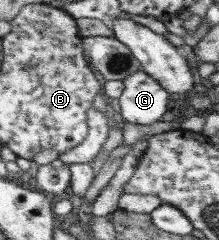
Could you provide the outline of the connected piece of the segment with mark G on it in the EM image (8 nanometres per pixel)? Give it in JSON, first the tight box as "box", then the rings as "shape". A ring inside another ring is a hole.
{"box":[119,69,171,124],"shape":[[[137,69],[124,80],[125,90],[119,98],[121,114],[124,121],[133,124],[153,124],[155,120],[159,120],[159,116],[167,110],[167,100],[171,100],[171,96],[167,96],[165,88],[157,83],[157,80],[149,76],[145,71]]]}

